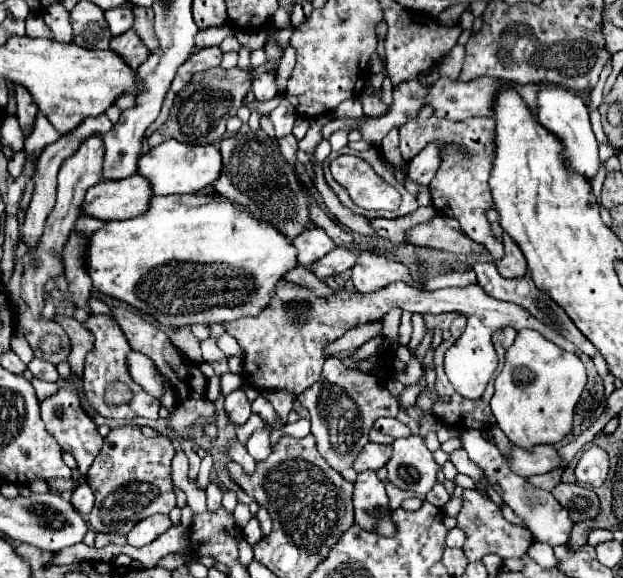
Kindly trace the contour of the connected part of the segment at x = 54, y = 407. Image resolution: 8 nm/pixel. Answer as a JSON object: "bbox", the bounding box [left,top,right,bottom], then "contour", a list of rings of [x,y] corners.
{"bbox":[41,382,103,474],"contour":[[[65,382],[53,396],[45,398],[45,400],[41,402],[41,418],[43,418],[43,422],[45,422],[47,432],[57,440],[57,444],[61,446],[61,450],[73,454],[73,458],[75,458],[77,464],[79,464],[79,472],[81,472],[81,474],[87,474],[91,462],[95,460],[95,456],[97,456],[99,450],[101,450],[103,438],[101,438],[101,434],[97,432],[97,426],[95,426],[93,418],[83,410],[81,398],[79,398],[79,390],[75,388],[75,384]]]}

